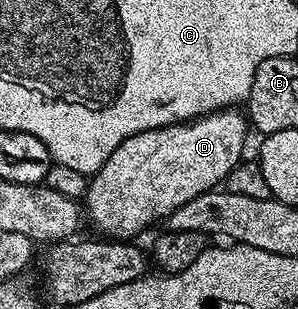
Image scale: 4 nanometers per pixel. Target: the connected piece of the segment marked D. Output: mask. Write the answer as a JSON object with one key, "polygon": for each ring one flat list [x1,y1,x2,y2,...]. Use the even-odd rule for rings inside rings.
{"polygon":[[223,109,213,111,211,115,201,115,188,123,173,123,128,137,128,141,119,145,116,153,112,153,112,157,108,157,108,161,104,161,102,168,89,180,84,196,85,218,98,230,95,232,99,236,119,241,133,240,138,237,134,235,152,226,157,219,169,220,170,214,180,209,180,205,192,201,192,197,200,197,205,191,213,191,225,184,234,166,243,162,246,131,248,119,241,110]]}

